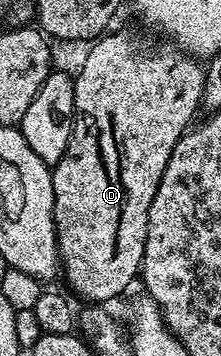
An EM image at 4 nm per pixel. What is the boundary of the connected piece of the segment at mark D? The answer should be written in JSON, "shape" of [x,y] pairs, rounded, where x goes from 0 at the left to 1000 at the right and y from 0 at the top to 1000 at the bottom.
{"shape":[[[475,93],[430,110],[394,132],[398,154],[380,163],[380,188],[335,208],[335,303],[344,317],[326,348],[326,379],[308,396],[299,427],[281,449],[231,469],[235,514],[244,517],[244,629],[253,632],[253,671],[271,699],[271,744],[281,781],[326,801],[330,829],[367,826],[416,854],[489,854],[502,837],[525,837],[597,789],[620,789],[643,758],[652,730],[652,688],[661,685],[661,640],[670,638],[670,598],[679,573],[697,562],[697,539],[715,539],[715,517],[733,506],[733,483],[751,483],[751,461],[769,449],[769,427],[787,427],[787,404],[805,404],[814,385],[873,351],[887,309],[910,301],[914,247],[923,244],[928,188],[864,152],[778,124],[742,124],[729,140],[688,129],[647,129],[615,107],[579,96]]]}

